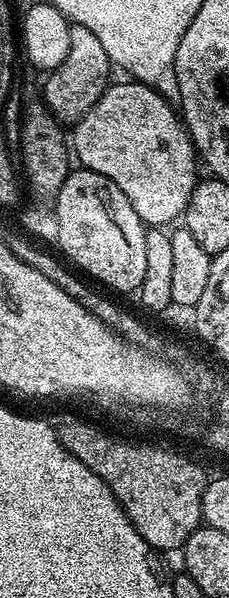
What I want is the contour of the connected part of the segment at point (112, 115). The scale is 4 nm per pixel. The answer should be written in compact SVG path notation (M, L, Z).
M123 79L117 83L109 84L108 88L98 99L96 106L89 111L87 115L81 117L79 121L75 122L74 129L76 134L71 134L70 145L74 150L74 157L76 157L81 166L85 169L93 169L98 171L98 175L106 175L106 179L110 179L122 191L122 195L126 195L126 199L130 199L130 203L134 207L134 211L138 211L138 215L143 219L145 226L148 227L164 227L183 214L184 209L188 206L188 196L196 189L196 182L198 174L196 174L196 161L198 165L198 154L196 147L192 143L192 136L188 134L188 126L184 124L181 114L162 96L153 86L135 79Z

